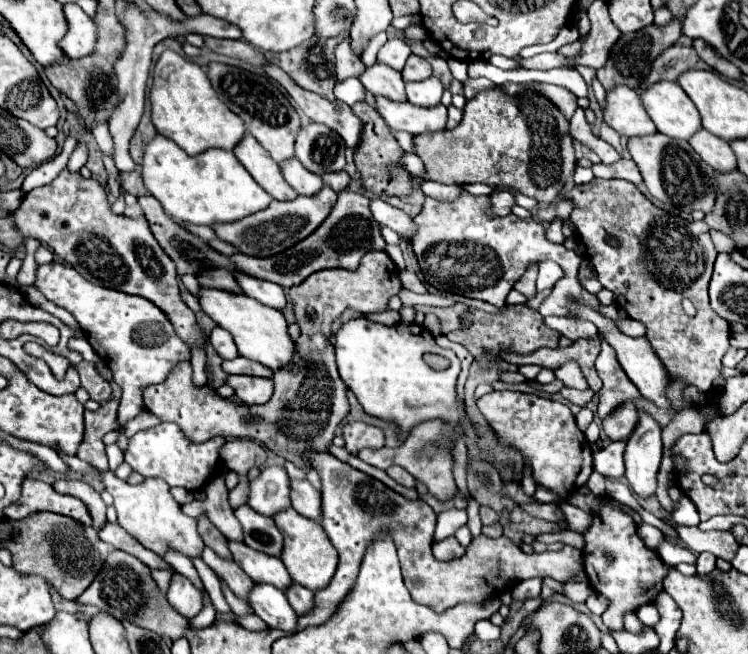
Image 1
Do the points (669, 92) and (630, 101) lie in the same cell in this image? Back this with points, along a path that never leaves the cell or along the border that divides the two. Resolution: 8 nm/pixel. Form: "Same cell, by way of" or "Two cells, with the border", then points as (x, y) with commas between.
Two cells, with the border (639, 92), (643, 107), (656, 125), (657, 131)

